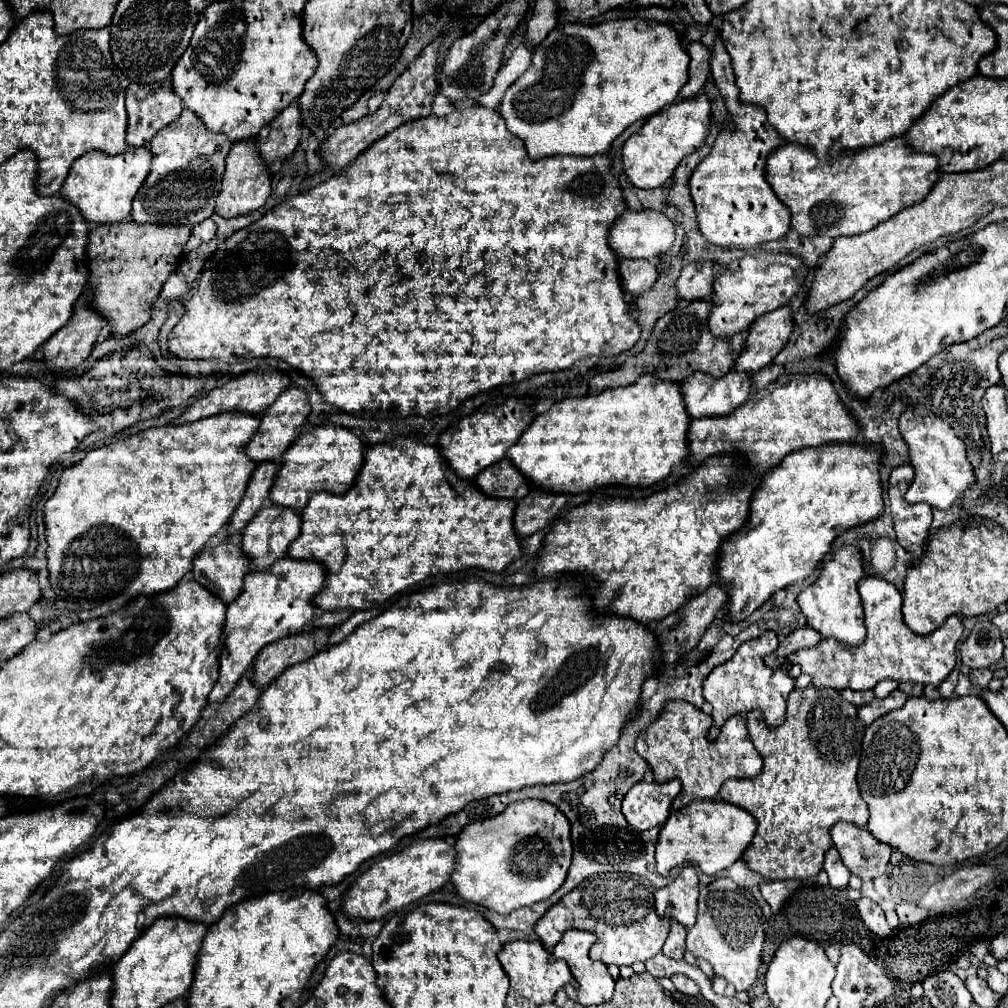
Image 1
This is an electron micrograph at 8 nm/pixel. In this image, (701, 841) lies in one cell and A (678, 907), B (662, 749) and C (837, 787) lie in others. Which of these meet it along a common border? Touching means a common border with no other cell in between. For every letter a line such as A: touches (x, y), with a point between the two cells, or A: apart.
A: touches (691, 866)
B: touches (694, 800)
C: touches (748, 813)

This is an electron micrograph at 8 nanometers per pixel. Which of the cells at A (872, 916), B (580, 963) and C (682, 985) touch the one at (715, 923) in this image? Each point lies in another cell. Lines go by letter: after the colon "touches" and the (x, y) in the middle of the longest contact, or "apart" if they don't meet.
A: apart
B: apart
C: apart

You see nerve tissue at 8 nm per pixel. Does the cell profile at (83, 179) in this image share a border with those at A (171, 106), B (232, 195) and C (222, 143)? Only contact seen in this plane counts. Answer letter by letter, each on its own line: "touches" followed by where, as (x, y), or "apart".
A: touches (138, 146)
B: apart
C: touches (143, 181)

